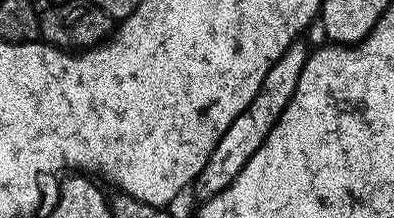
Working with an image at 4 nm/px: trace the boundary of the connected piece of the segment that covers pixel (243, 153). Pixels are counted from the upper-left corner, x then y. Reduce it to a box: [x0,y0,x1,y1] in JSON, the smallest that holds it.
[191,38,311,200]

